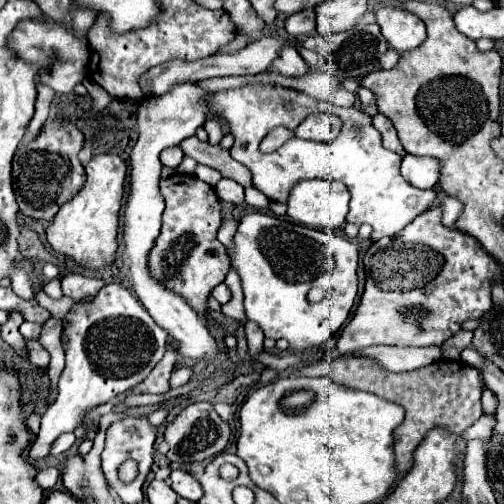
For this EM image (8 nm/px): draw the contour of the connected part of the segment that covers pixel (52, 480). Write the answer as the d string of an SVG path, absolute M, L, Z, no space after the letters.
M48 467L48 469L42 469L38 475L36 475L36 483L42 487L42 489L52 489L56 485L60 477L60 471L56 467Z

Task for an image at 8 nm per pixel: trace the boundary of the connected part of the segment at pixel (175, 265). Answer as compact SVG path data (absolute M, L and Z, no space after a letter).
M174 173L170 179L160 181L160 191L164 195L166 209L162 213L162 231L156 239L156 247L150 251L148 263L152 267L152 275L156 275L156 279L166 287L172 287L172 291L180 293L200 313L200 317L208 317L208 295L224 281L230 269L226 249L216 239L216 231L222 225L222 205L214 189L194 175Z

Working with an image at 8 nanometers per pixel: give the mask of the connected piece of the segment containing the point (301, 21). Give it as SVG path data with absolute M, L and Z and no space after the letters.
M304 9L286 19L286 31L292 37L306 37L316 31L316 11Z

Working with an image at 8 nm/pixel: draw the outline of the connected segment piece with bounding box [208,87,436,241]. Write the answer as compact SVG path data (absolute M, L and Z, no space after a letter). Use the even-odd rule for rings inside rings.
M240 87L240 89L218 91L216 95L212 95L212 111L208 115L218 115L218 113L228 121L230 133L234 135L234 145L230 149L232 157L250 169L252 185L258 191L262 191L270 201L288 203L292 187L298 181L308 179L308 175L338 175L336 179L326 180L344 183L352 195L346 223L372 225L374 229L372 241L378 241L380 237L400 233L414 217L424 213L436 199L436 193L432 189L422 191L406 183L406 179L402 179L400 155L382 147L380 133L374 129L372 117L368 113L362 113L360 109L332 107L330 103L316 101L300 91L282 87ZM320 111L334 113L344 123L340 135L334 141L320 143L292 137L278 151L260 153L258 145L272 127L282 125L294 131L308 115ZM356 125L360 125L358 133L352 129ZM396 213L402 213L404 217L394 217Z

